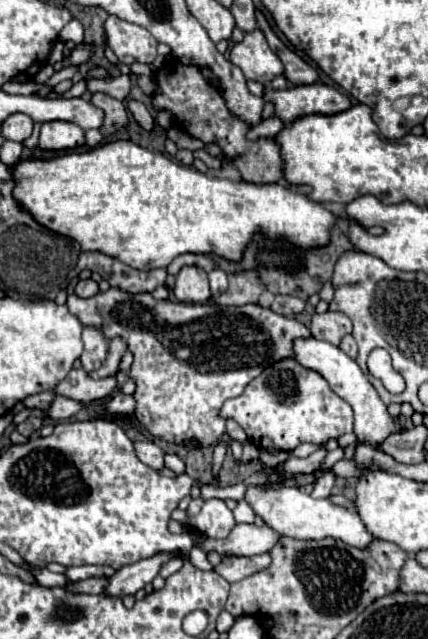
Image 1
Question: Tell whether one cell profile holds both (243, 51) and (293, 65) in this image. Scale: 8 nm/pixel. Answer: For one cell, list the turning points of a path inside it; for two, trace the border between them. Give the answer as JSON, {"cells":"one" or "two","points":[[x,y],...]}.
{"cells":"two","points":[[257,27],[265,34],[269,47],[282,61],[284,65],[283,75]]}

